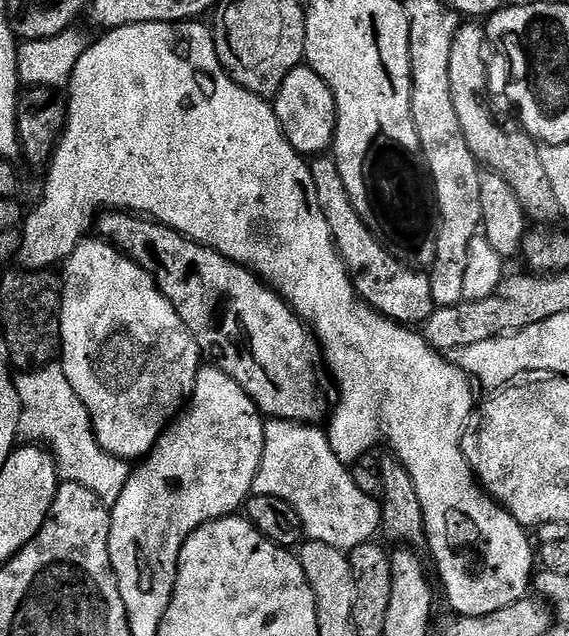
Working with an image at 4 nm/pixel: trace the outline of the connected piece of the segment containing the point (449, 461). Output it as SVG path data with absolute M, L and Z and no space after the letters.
M183 22L181 24L130 24L127 26L127 28L109 29L109 31L107 31L105 34L99 36L102 37L100 37L95 44L93 41L93 43L87 47L86 53L82 55L80 62L76 62L76 66L72 70L72 78L70 79L70 83L68 85L68 93L70 92L70 96L68 95L68 99L65 101L65 127L62 130L61 139L57 143L57 147L53 152L53 156L49 161L49 165L44 172L44 175L46 174L46 189L44 189L42 192L42 201L39 202L38 209L36 209L35 212L27 218L27 220L25 217L24 228L26 224L26 233L23 231L20 236L20 254L21 257L24 256L23 267L31 272L40 272L43 270L50 270L55 266L61 265L64 261L66 261L67 258L69 258L74 247L82 243L84 237L87 235L87 233L89 233L86 231L88 231L89 228L91 231L92 221L99 215L99 213L101 213L103 210L121 210L123 212L141 214L149 219L156 220L158 223L168 226L172 230L176 230L182 236L187 236L190 240L194 240L197 244L202 244L205 248L216 250L219 254L221 254L221 256L231 260L233 264L241 264L242 267L249 269L254 273L255 276L261 278L263 281L268 282L269 287L272 288L274 292L278 294L278 296L286 301L290 308L293 309L295 316L297 316L299 320L310 326L314 324L314 330L312 326L312 332L316 337L316 344L320 349L321 359L324 361L325 367L326 364L328 367L330 367L330 372L332 375L334 375L334 384L336 387L338 387L338 405L336 405L335 408L333 405L332 408L332 420L334 416L334 436L332 432L332 444L333 447L338 450L342 450L341 448L350 448L350 453L345 453L345 463L352 466L352 463L362 459L368 452L373 450L374 443L378 444L381 442L381 440L383 440L383 442L386 443L392 451L394 451L391 453L393 453L393 455L402 463L404 470L406 470L410 475L410 478L415 486L416 498L422 507L424 540L427 545L430 543L430 556L432 559L434 559L435 566L438 567L438 580L440 583L442 583L443 590L446 591L446 600L451 604L452 607L454 607L451 609L453 609L453 611L459 616L483 616L484 614L492 614L496 610L504 610L504 606L512 606L512 602L523 599L523 597L527 595L526 587L528 589L531 587L532 577L536 572L536 552L535 549L534 552L532 549L530 549L530 540L528 537L526 537L529 536L527 529L523 528L520 522L516 522L516 518L512 518L512 514L508 514L502 505L497 504L491 496L486 495L482 485L478 483L475 473L472 471L468 460L465 460L465 458L458 453L458 435L460 435L462 432L462 420L468 419L470 416L470 411L472 411L474 408L474 396L472 393L470 393L470 388L472 389L472 382L470 378L466 376L466 374L462 372L462 370L458 368L455 363L450 361L449 364L449 362L445 360L445 358L447 358L445 355L439 354L437 351L428 346L428 344L426 344L426 342L418 334L416 336L414 333L412 333L415 331L412 331L409 327L395 324L394 321L387 320L385 316L378 315L378 313L375 312L369 304L363 302L358 293L354 291L354 286L350 282L350 277L346 274L346 268L344 265L342 265L340 254L332 242L332 234L328 230L328 222L324 222L324 214L318 209L317 203L312 195L314 191L314 183L312 182L312 174L310 173L309 163L307 163L307 161L304 159L301 152L296 151L296 149L294 149L293 146L287 142L286 136L282 133L282 128L278 124L278 119L276 118L273 107L271 107L271 105L267 103L263 97L252 94L248 90L244 90L238 85L238 83L235 82L235 80L232 80L229 76L227 76L226 71L222 69L222 63L219 62L218 55L214 49L214 37L211 29L207 27L207 25L205 28L205 26L202 25L202 22Z

